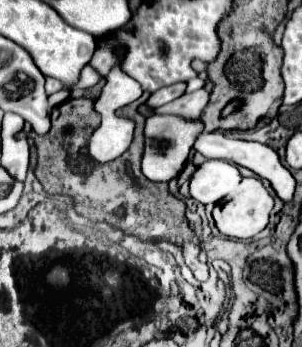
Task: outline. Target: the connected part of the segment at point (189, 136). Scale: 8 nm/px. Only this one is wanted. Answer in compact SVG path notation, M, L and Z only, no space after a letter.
M152 114L146 118L144 138L146 138L146 150L142 158L142 174L152 182L168 182L176 178L184 162L194 146L194 140L198 138L198 132L204 132L202 120L182 120L174 114Z

